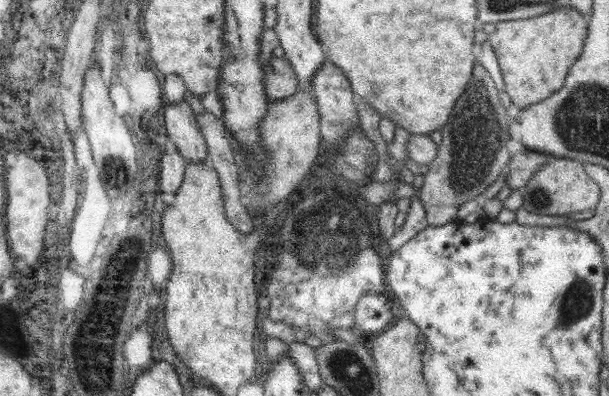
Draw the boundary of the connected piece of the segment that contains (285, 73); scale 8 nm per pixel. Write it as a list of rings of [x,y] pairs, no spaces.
[[[272,56],[264,72],[265,93],[270,102],[286,99],[300,90],[296,73],[284,57]]]

